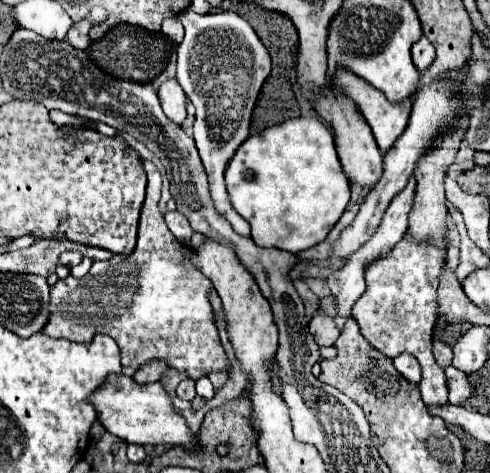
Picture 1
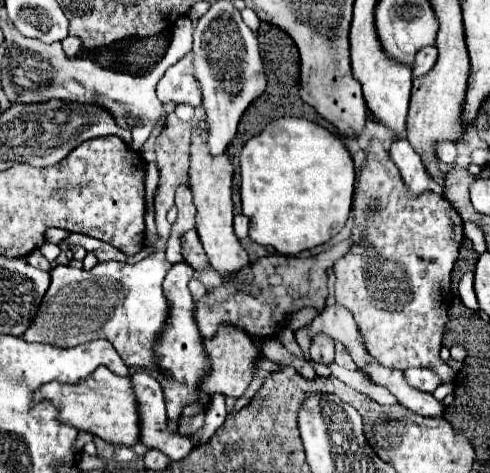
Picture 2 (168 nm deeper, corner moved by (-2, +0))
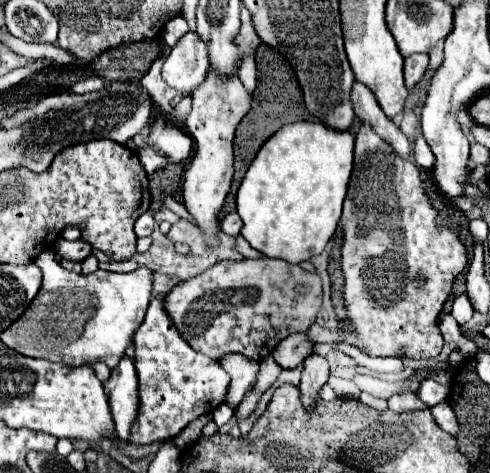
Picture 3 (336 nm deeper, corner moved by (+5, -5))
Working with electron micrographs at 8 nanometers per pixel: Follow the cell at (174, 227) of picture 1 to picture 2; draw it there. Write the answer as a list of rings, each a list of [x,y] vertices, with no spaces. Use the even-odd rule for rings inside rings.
[[[191,229],[183,235],[181,239],[181,245],[183,245],[183,259],[195,269],[195,271],[209,271],[209,261],[205,257],[205,251],[199,243],[199,237],[197,237],[197,231]]]

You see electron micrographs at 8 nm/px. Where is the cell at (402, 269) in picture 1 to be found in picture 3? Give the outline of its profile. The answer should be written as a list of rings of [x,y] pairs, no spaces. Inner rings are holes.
[[[362,124],[356,134],[354,170],[342,212],[342,270],[346,278],[344,300],[348,324],[352,324],[352,328],[336,328],[332,332],[320,326],[312,326],[306,332],[310,342],[346,342],[360,348],[368,356],[436,358],[442,350],[438,316],[450,296],[454,278],[464,272],[468,264],[464,244],[450,228],[438,228],[436,216],[438,210],[430,204],[422,188],[418,166],[412,160],[396,156],[394,148],[388,146],[388,142],[384,142],[368,124]]]

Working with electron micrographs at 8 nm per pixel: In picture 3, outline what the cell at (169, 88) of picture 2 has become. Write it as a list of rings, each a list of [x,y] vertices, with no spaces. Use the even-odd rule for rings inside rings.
[[[188,32],[176,42],[166,58],[162,78],[176,90],[192,92],[200,82],[204,82],[208,68],[208,46],[200,40],[198,32]]]

